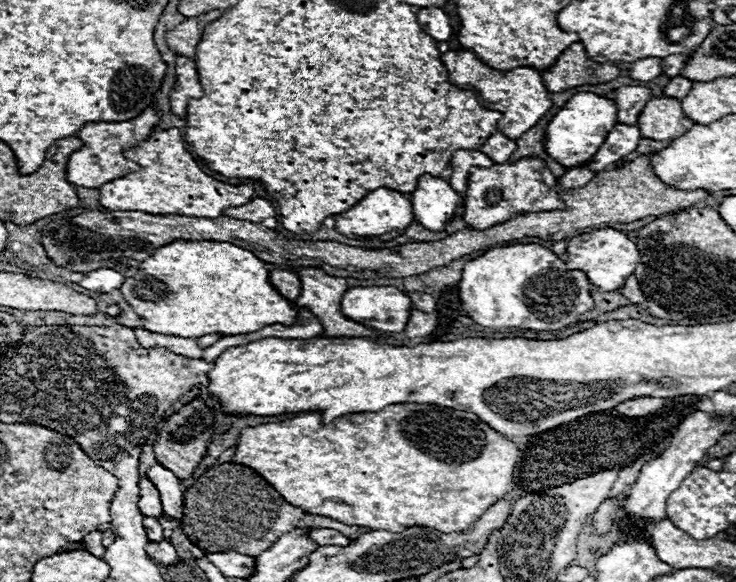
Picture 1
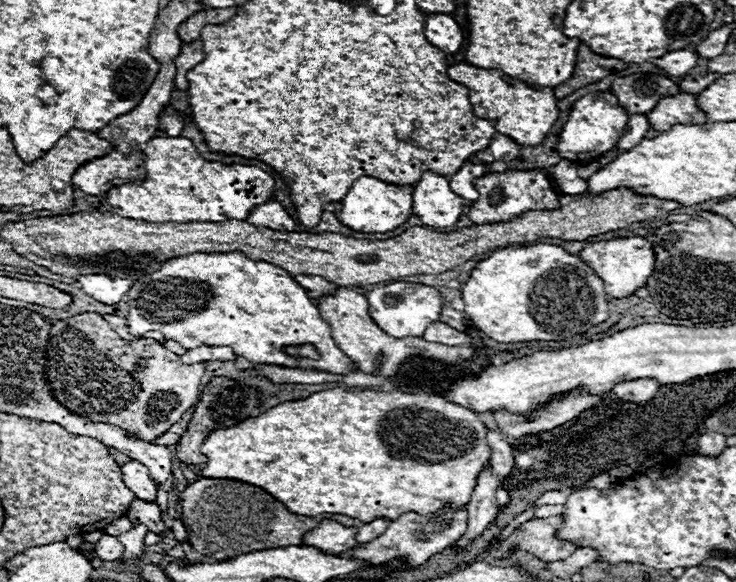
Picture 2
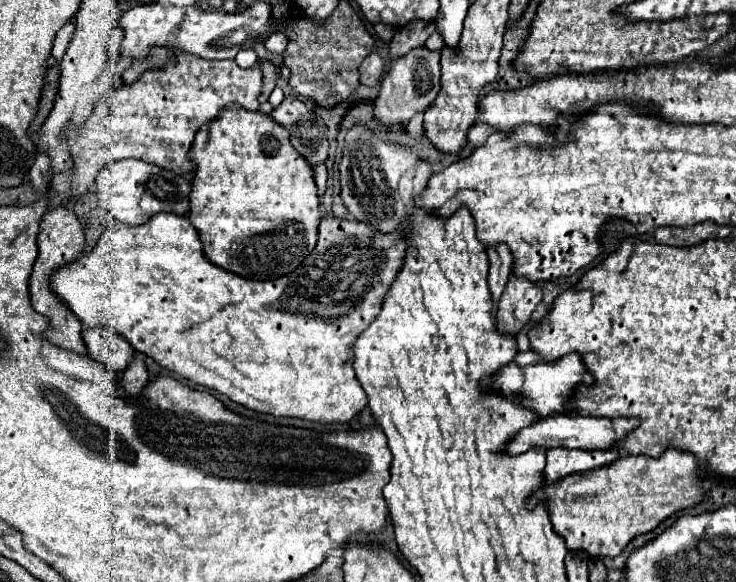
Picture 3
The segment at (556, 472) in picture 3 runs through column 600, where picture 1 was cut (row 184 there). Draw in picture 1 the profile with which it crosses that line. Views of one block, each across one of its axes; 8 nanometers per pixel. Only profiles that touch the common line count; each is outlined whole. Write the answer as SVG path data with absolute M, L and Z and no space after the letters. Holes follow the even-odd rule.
M456 150L450 164L452 164L452 176L448 182L456 192L464 192L468 180L468 168L472 166L490 168L494 162L480 150Z

